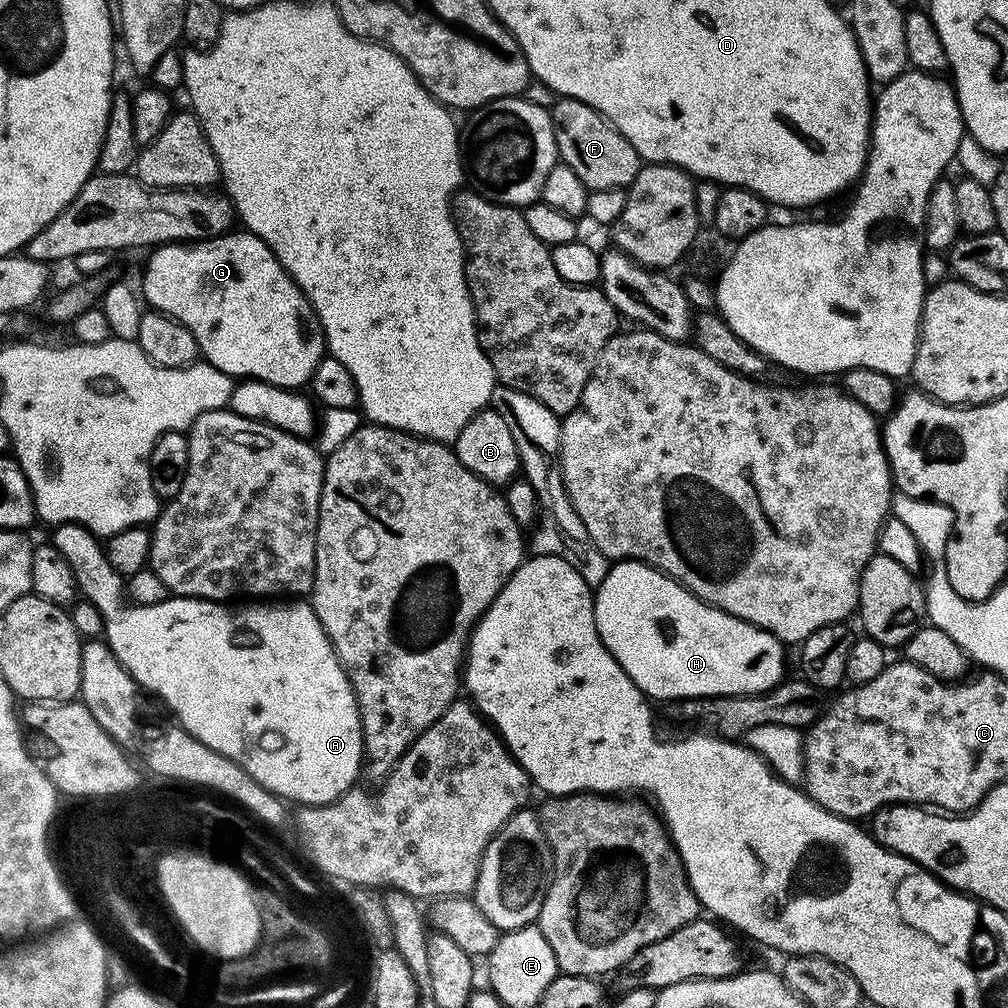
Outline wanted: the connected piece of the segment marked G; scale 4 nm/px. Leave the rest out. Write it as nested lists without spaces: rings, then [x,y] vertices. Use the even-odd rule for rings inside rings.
[[[229,231],[211,240],[157,247],[144,268],[143,303],[190,330],[197,340],[199,355],[227,376],[264,380],[280,388],[299,389],[299,384],[307,385],[311,381],[318,362],[326,354],[316,311],[305,298],[304,291],[278,262],[270,246],[250,231],[239,231]]]

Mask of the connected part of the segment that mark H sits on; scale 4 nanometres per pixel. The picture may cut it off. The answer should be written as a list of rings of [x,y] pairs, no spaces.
[[[622,560],[611,565],[612,569],[604,576],[604,581],[597,587],[594,592],[596,602],[596,629],[602,638],[602,642],[610,650],[610,654],[615,658],[625,674],[630,677],[635,684],[644,691],[644,695],[656,700],[694,700],[706,696],[754,696],[761,692],[769,690],[785,679],[784,672],[784,652],[785,645],[781,644],[775,636],[772,636],[766,630],[755,628],[753,624],[747,624],[745,620],[734,618],[722,610],[712,607],[710,604],[699,600],[696,595],[687,588],[683,588],[677,580],[670,579],[664,572],[657,568],[652,568],[648,564],[641,564],[639,560]]]

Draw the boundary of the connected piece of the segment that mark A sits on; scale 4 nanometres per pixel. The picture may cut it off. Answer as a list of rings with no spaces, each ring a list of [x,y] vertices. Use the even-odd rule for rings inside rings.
[[[57,524],[53,536],[50,536],[51,543],[68,562],[74,570],[76,586],[81,597],[84,596],[90,603],[96,604],[100,616],[104,619],[103,639],[112,648],[112,653],[118,658],[118,662],[124,664],[124,669],[133,676],[141,689],[156,688],[156,692],[168,703],[168,708],[176,712],[175,719],[187,732],[198,742],[213,748],[218,754],[230,758],[243,766],[263,788],[270,790],[275,796],[285,801],[297,800],[300,806],[323,806],[335,804],[345,792],[353,787],[356,775],[361,775],[362,761],[364,759],[364,730],[360,726],[360,708],[356,705],[356,695],[348,681],[348,676],[341,666],[332,644],[328,641],[328,635],[318,622],[316,611],[308,602],[248,602],[245,608],[232,608],[236,606],[225,606],[223,603],[214,600],[191,600],[188,596],[169,598],[156,605],[142,605],[133,603],[132,608],[124,605],[126,601],[126,588],[122,583],[112,588],[114,571],[111,562],[108,560],[107,551],[102,547],[98,537],[86,530],[81,524]]]

